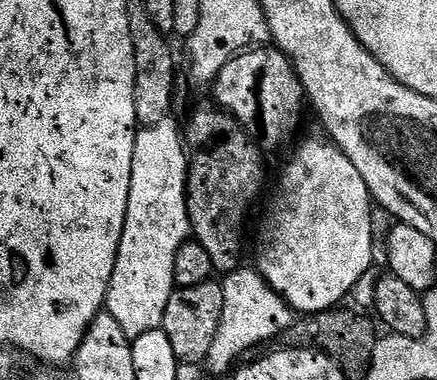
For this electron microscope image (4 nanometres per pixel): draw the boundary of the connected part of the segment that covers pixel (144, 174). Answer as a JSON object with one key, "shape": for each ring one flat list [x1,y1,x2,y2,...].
{"shape":[[168,119,136,132,133,143,129,207,105,306,106,313,113,315,121,331,132,339,162,329,165,306,177,288,173,279,177,251,181,251,193,233,187,210,189,150,184,130,173,122]]}

